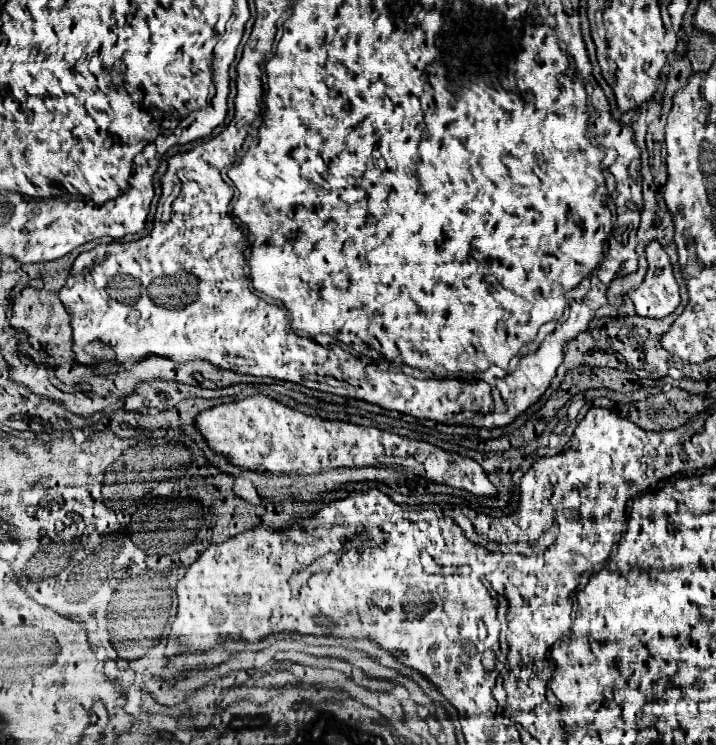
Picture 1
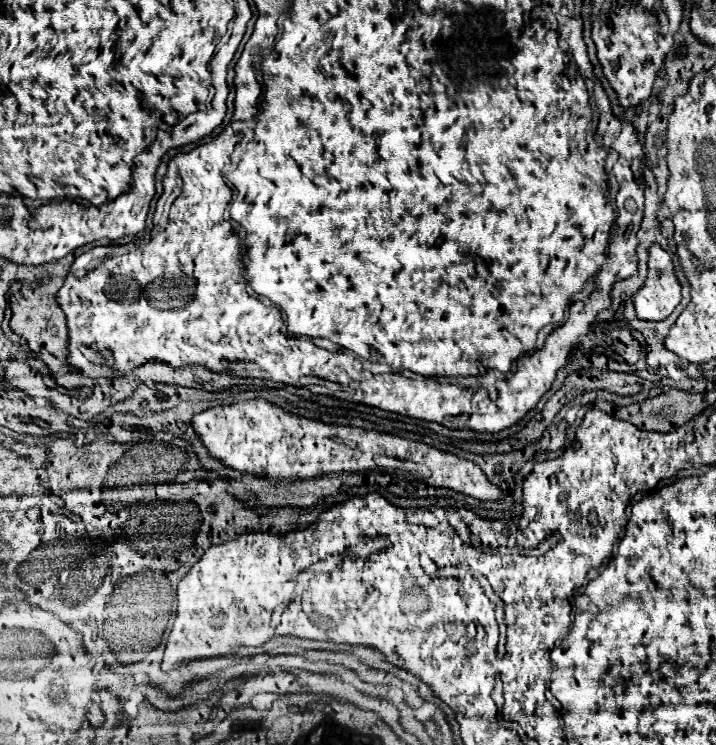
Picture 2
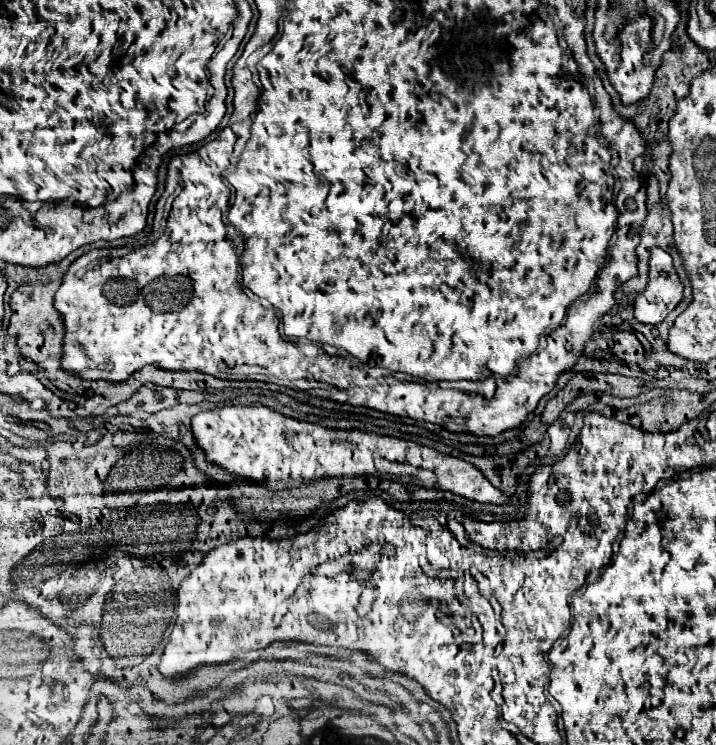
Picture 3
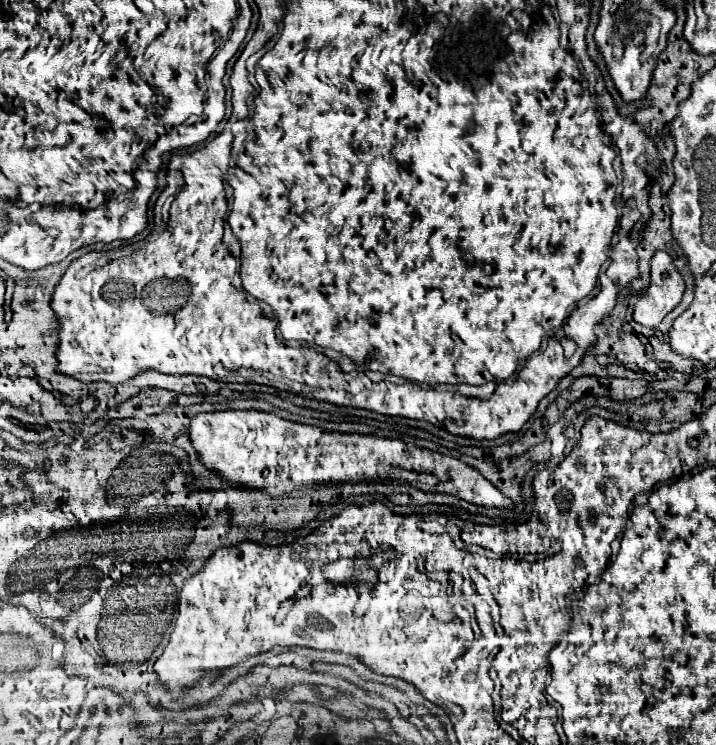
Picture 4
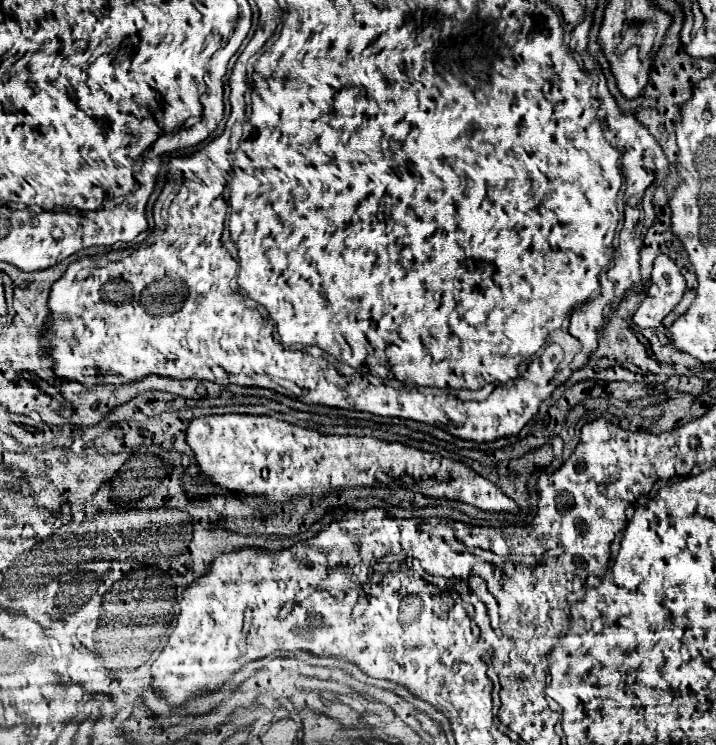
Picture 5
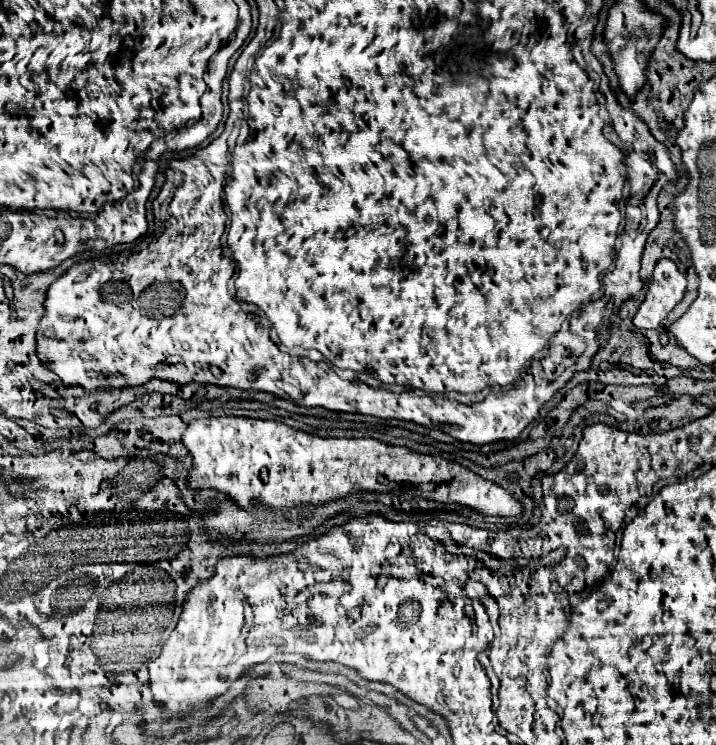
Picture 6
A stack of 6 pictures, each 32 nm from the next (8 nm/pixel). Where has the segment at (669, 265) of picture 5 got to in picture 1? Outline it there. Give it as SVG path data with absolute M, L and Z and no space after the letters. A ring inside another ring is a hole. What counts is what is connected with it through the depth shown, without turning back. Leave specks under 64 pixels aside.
M658 242L646 248L648 272L644 282L630 292L630 300L636 306L636 314L644 318L664 318L680 304L680 288L672 274L668 254Z

